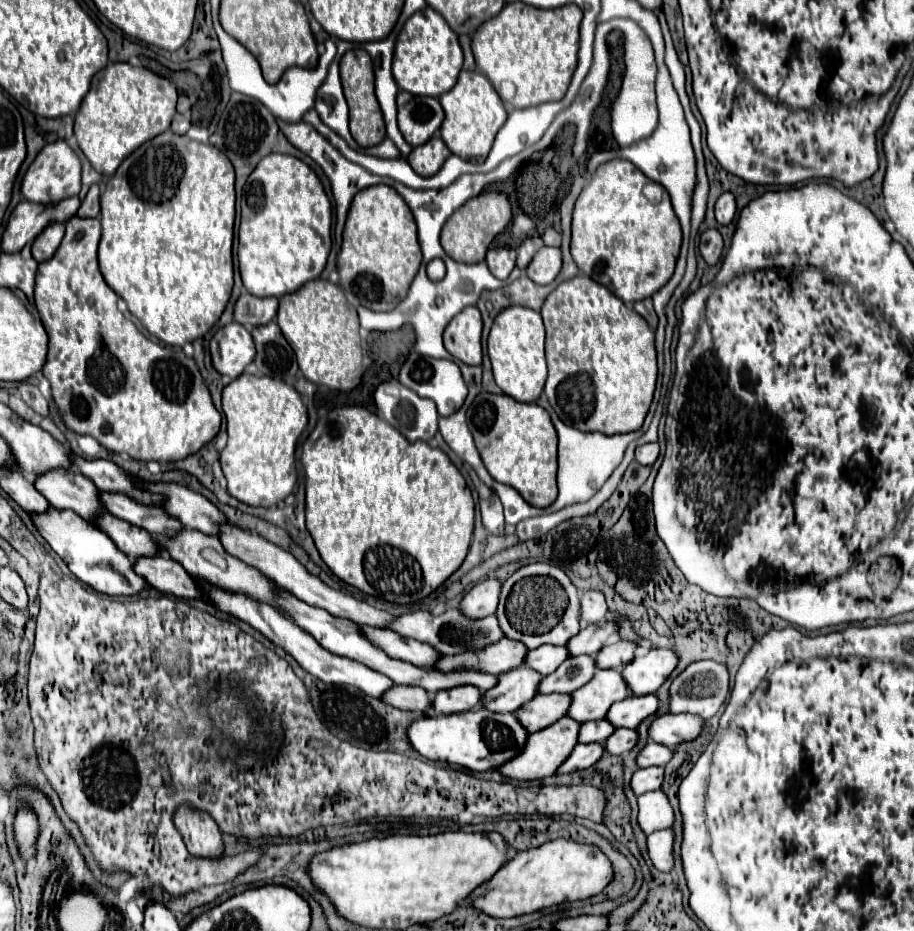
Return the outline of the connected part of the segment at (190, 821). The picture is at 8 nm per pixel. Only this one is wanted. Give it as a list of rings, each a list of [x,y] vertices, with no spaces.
[[[182,805],[174,815],[174,823],[192,855],[210,859],[220,859],[224,855],[222,833],[206,811],[200,815],[200,811],[194,811],[190,805]]]

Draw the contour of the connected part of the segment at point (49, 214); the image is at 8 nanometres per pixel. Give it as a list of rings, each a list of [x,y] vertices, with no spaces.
[[[68,197],[52,205],[20,201],[8,219],[8,227],[2,237],[2,249],[6,253],[22,251],[22,247],[34,241],[50,223],[66,223],[68,219],[72,219],[78,207],[78,197]]]

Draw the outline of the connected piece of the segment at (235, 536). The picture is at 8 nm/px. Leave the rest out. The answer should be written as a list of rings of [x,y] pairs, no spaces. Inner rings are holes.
[[[220,523],[218,525],[218,535],[220,535],[220,543],[222,547],[234,555],[236,559],[248,563],[250,567],[256,567],[260,569],[264,575],[268,575],[270,579],[276,581],[276,585],[280,585],[282,589],[290,591],[292,595],[296,595],[298,599],[302,599],[304,603],[312,605],[312,607],[320,607],[320,609],[326,609],[328,613],[336,615],[336,617],[342,617],[342,619],[350,619],[354,623],[360,623],[360,625],[368,625],[368,627],[378,627],[378,629],[386,629],[392,619],[396,619],[392,613],[388,611],[382,611],[382,609],[376,609],[364,601],[358,601],[354,599],[352,595],[344,595],[328,585],[324,585],[318,577],[310,575],[288,551],[282,551],[280,547],[276,547],[274,543],[262,539],[260,535],[254,535],[254,533],[248,533],[248,531],[242,531],[234,525],[228,525],[228,523]]]

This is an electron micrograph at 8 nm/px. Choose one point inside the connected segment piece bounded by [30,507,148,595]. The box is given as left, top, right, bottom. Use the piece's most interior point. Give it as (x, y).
(90, 555)

